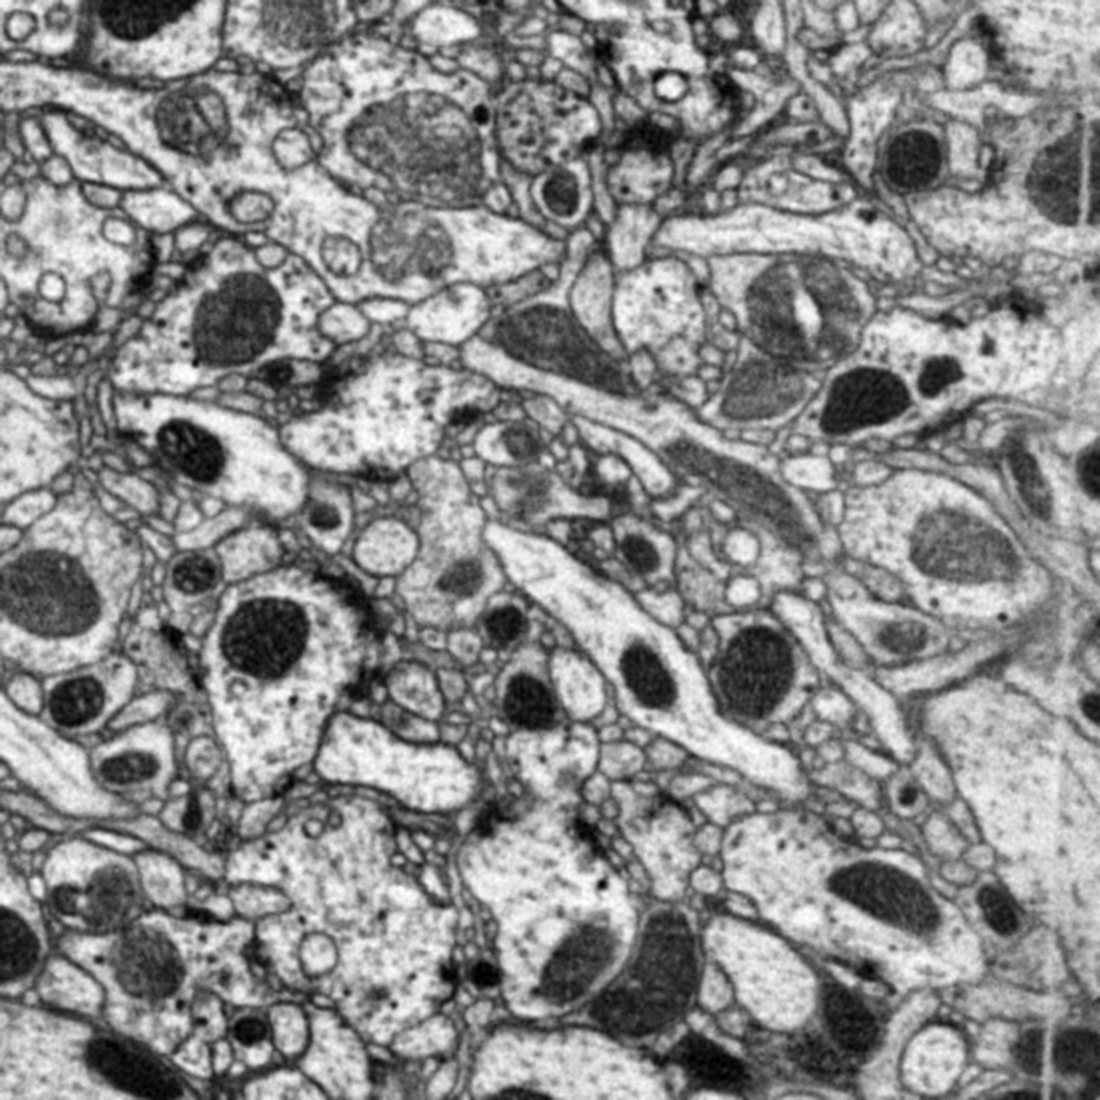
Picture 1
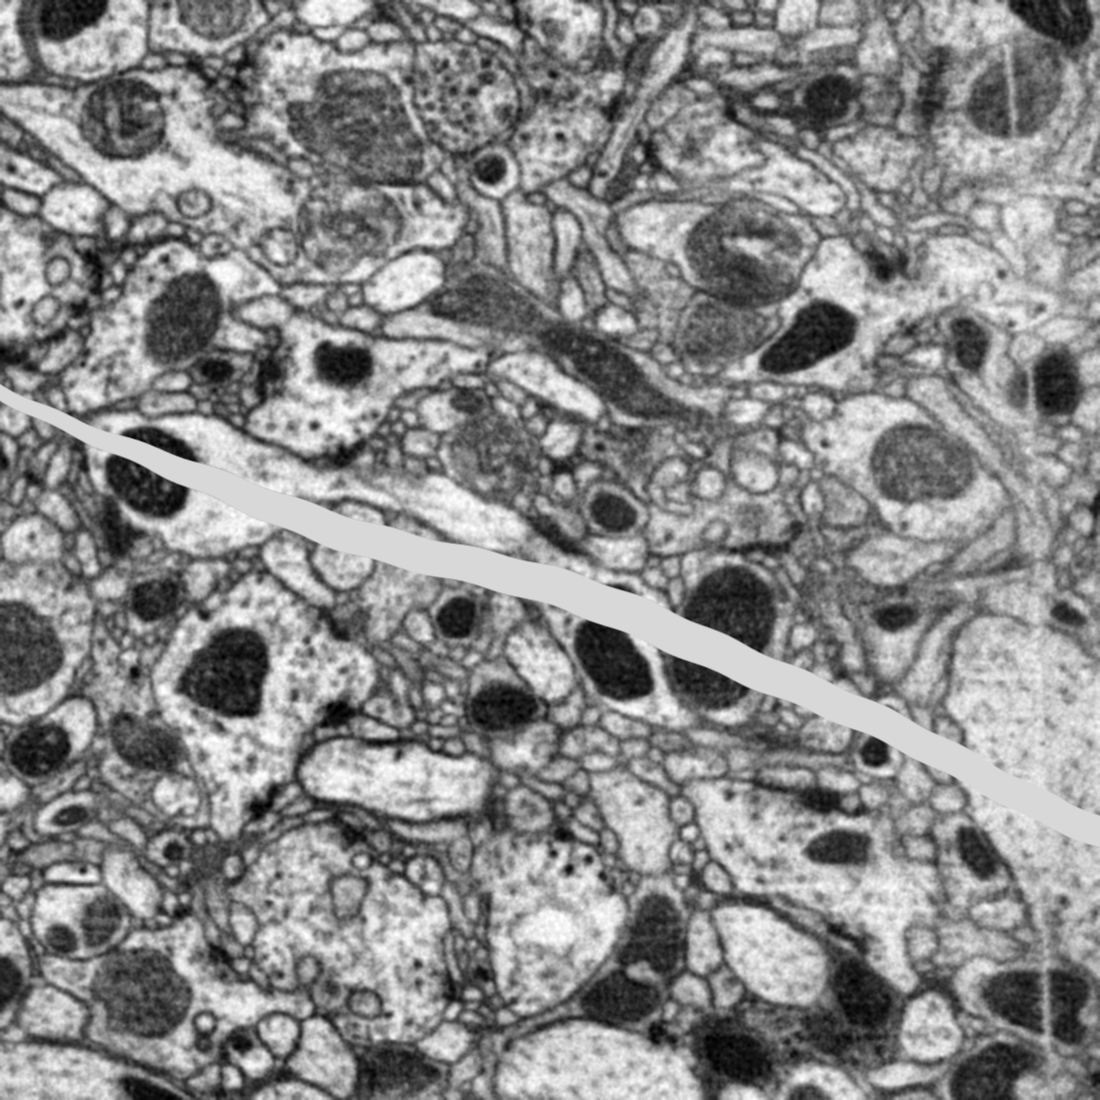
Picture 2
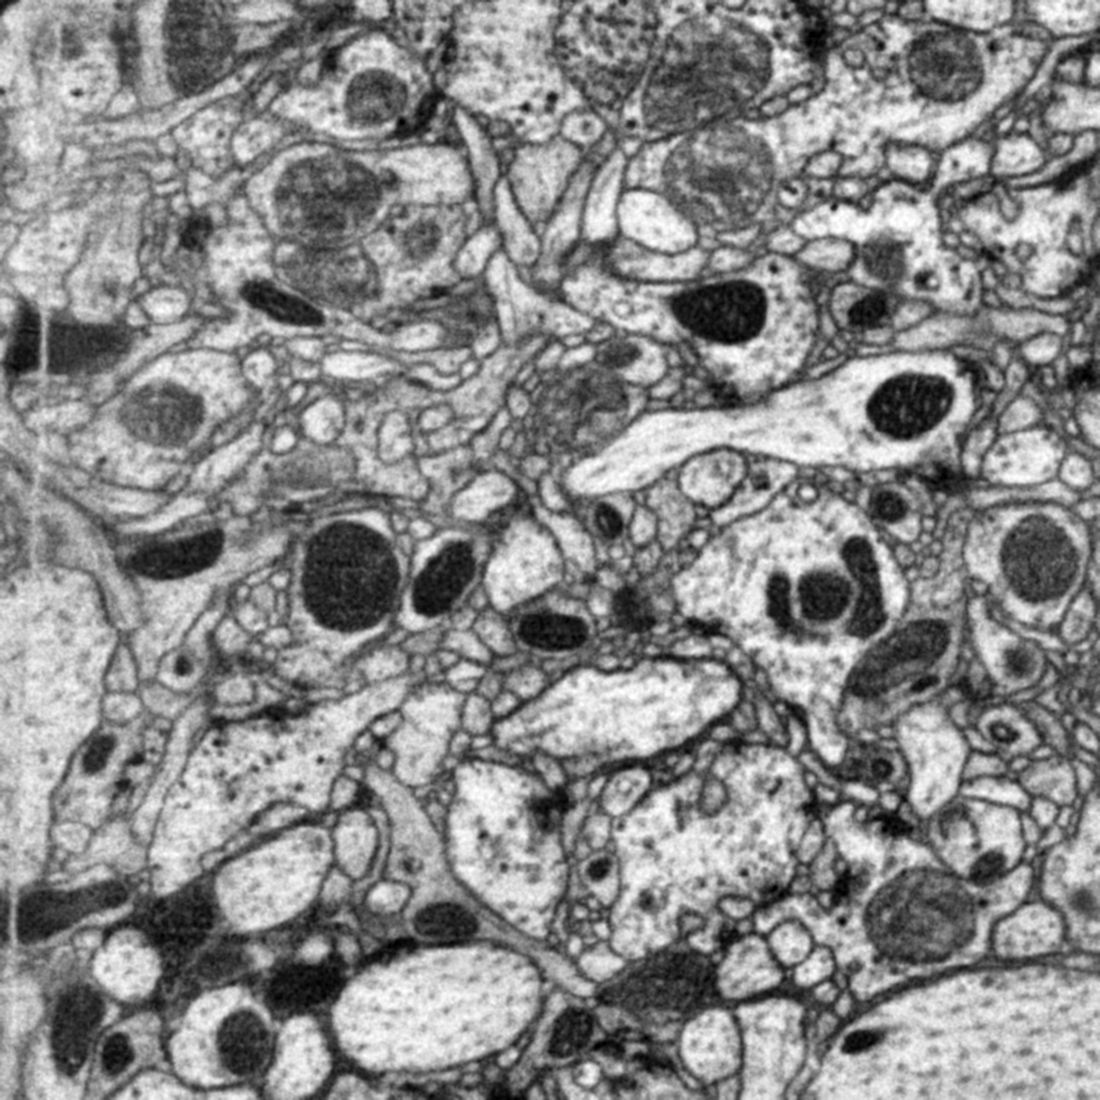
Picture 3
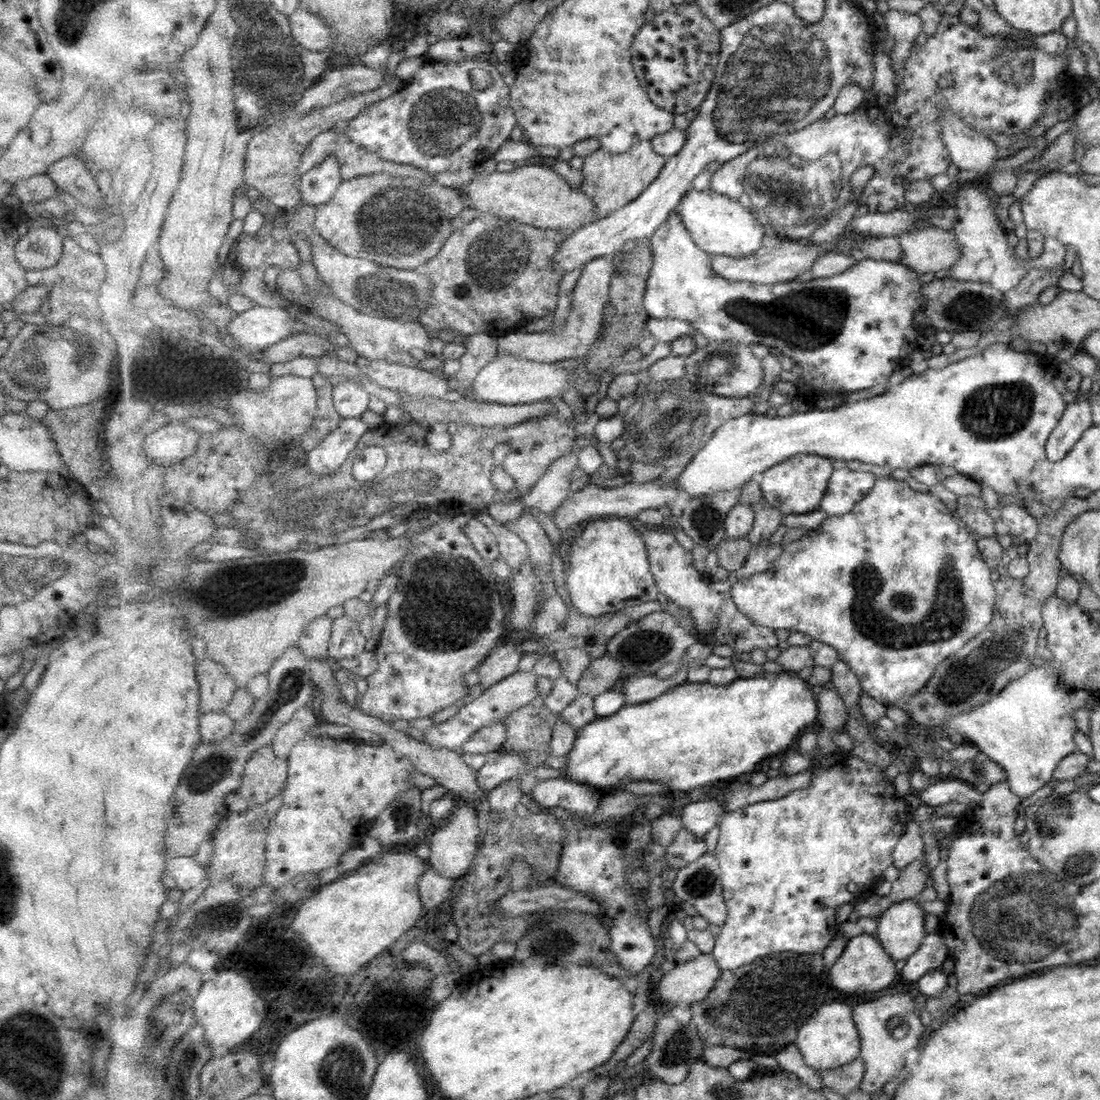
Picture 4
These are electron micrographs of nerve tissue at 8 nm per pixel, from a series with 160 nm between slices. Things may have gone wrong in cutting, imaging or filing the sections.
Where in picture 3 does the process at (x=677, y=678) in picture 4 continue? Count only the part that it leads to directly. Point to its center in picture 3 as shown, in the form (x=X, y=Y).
(x=528, y=682)

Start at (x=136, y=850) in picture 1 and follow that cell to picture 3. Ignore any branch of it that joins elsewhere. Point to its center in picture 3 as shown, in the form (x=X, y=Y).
(x=999, y=790)

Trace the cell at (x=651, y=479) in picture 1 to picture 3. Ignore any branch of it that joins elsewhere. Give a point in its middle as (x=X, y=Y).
(x=521, y=312)

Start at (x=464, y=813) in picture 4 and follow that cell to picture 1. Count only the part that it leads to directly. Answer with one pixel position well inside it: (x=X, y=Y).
(x=712, y=993)

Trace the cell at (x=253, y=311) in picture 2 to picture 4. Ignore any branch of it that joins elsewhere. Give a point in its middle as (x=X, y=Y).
(x=928, y=249)

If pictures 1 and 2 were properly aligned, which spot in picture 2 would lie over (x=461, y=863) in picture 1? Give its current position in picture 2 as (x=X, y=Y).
(x=444, y=865)

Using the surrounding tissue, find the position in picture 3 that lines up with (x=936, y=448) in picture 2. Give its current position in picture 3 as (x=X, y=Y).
(x=137, y=401)

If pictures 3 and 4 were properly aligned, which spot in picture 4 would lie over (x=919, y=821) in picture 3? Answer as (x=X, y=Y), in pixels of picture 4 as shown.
(x=1019, y=821)

